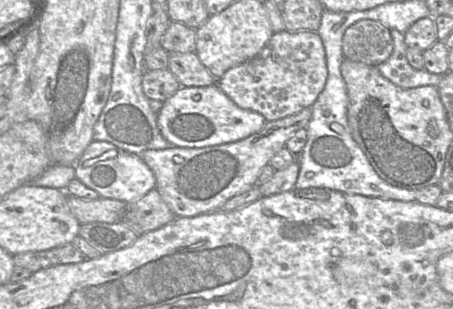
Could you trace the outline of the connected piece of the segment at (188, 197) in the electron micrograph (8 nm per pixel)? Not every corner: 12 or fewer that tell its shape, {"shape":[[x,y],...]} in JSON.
{"shape":[[311,107],[236,142],[139,155],[176,217],[218,211]]}

